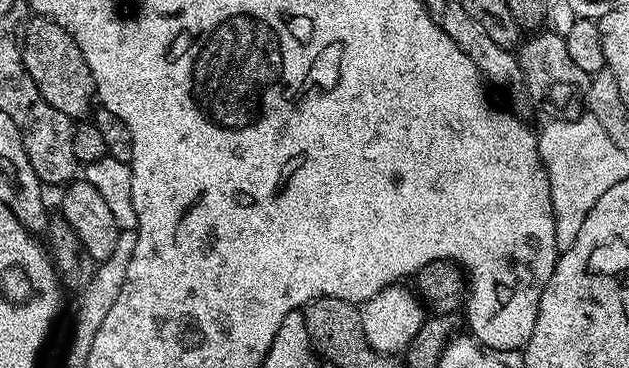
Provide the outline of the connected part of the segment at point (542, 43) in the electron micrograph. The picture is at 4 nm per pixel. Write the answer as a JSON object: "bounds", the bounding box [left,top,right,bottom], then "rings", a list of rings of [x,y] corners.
{"bounds":[519,31,590,120],"rings":[[[538,31],[536,34],[524,41],[519,48],[519,59],[521,62],[521,75],[523,77],[523,88],[529,91],[533,104],[541,112],[546,112],[546,117],[554,120],[574,120],[583,115],[587,108],[587,97],[589,94],[590,73],[583,71],[577,63],[567,54],[567,42],[564,35],[553,32]]]}

